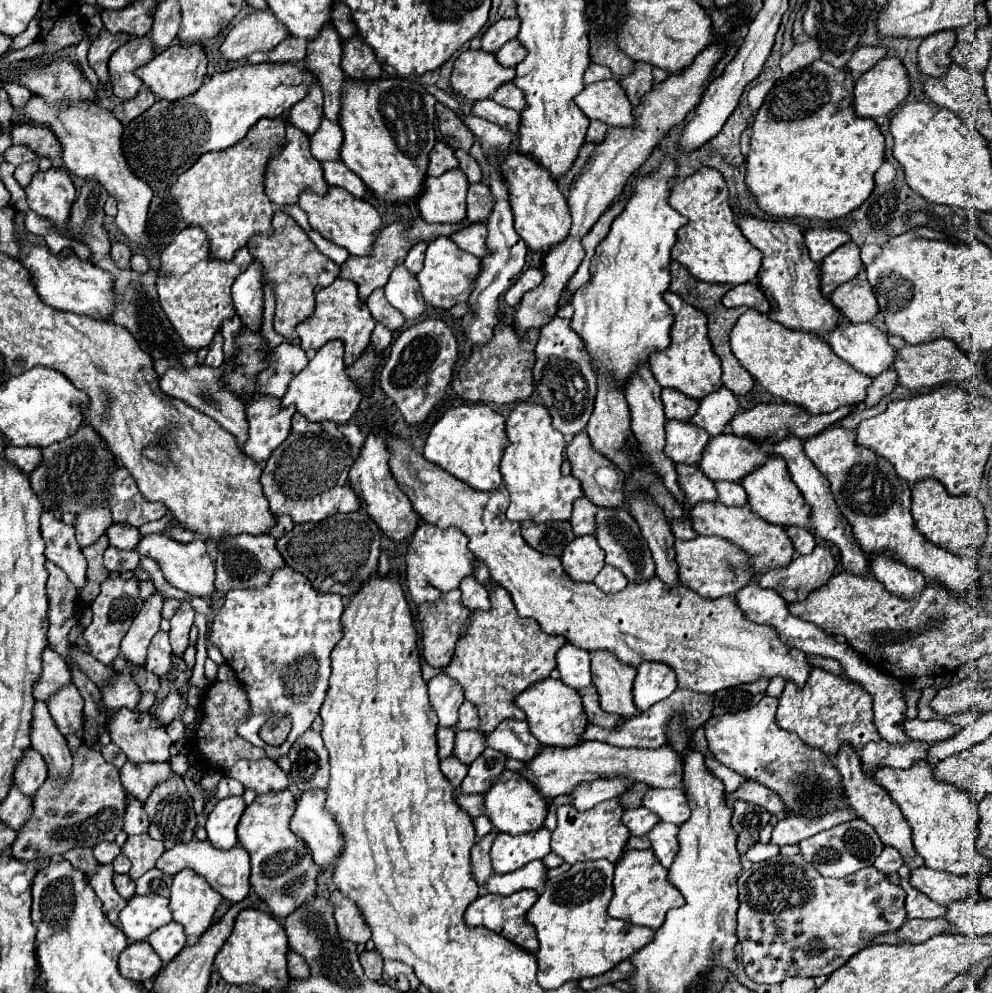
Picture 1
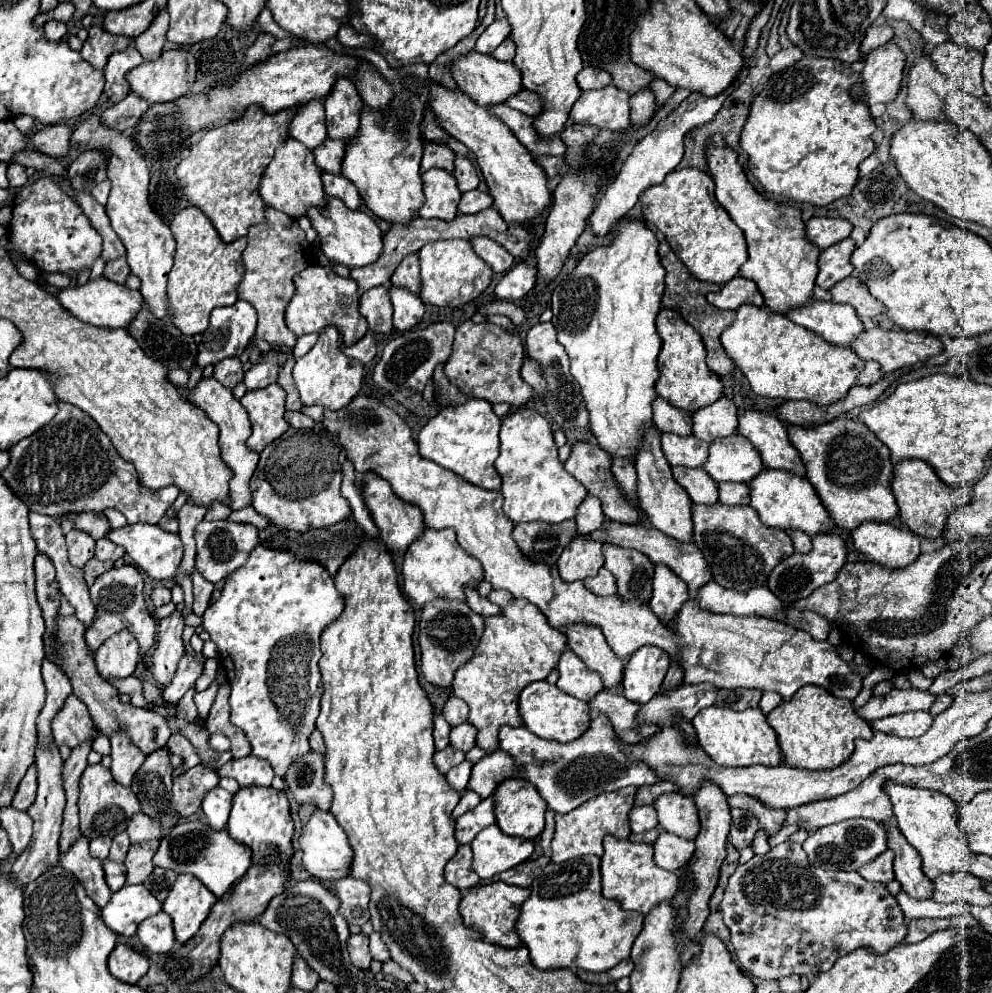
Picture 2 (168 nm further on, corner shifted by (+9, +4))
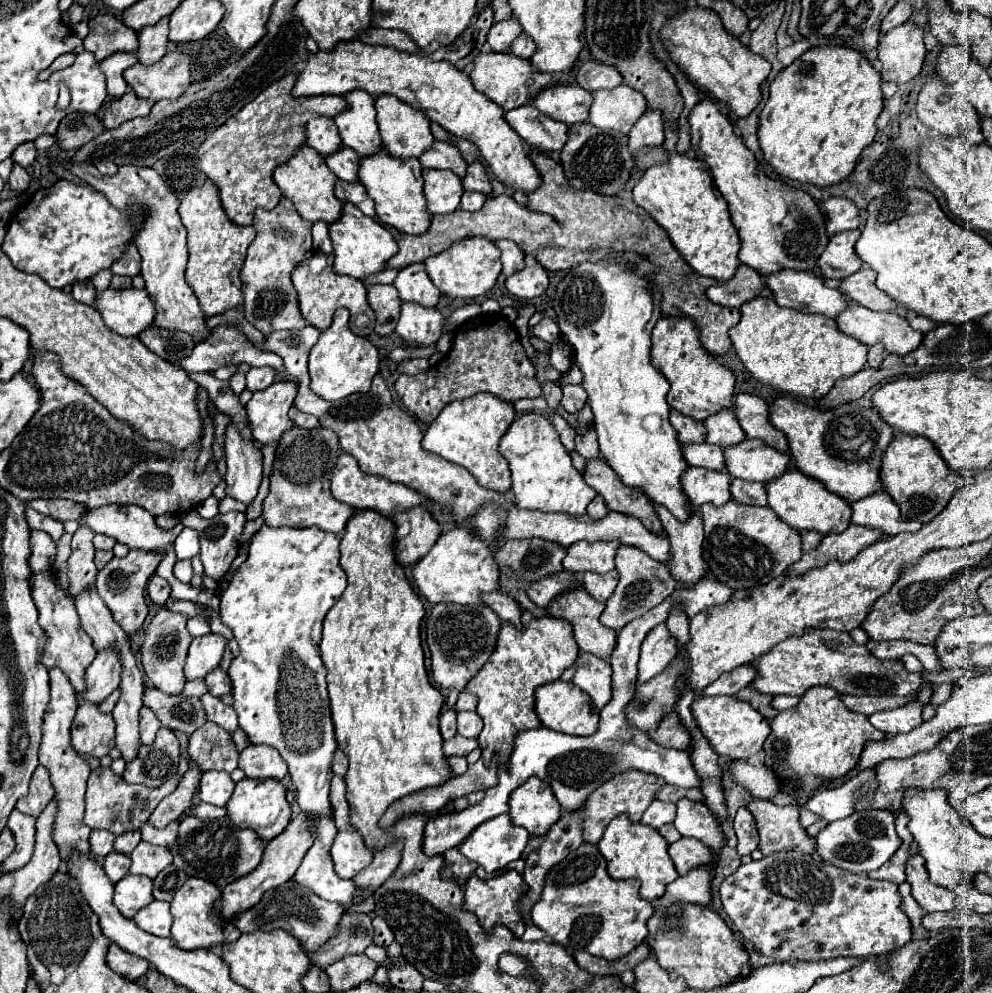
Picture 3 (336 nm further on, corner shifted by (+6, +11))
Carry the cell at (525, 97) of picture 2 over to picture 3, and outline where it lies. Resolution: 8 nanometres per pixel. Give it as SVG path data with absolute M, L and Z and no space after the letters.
M560 84L538 92L532 100L540 112L568 126L586 122L592 106L592 94L576 84Z

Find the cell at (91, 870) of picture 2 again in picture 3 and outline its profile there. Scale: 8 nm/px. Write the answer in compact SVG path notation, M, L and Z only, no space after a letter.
M50 668L50 704L44 714L44 724L42 724L42 744L40 744L40 764L50 772L52 786L56 790L54 800L58 802L58 812L54 818L54 842L60 848L60 856L66 858L72 850L78 850L86 856L90 856L90 828L84 824L84 790L86 790L86 780L90 774L90 766L84 758L78 756L78 752L70 744L70 728L72 720L78 708L78 696L68 682L66 674L60 668Z

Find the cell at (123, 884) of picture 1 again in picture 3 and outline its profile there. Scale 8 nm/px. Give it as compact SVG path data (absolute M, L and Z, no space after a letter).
M110 852L110 856L104 858L104 870L114 884L128 874L128 868L130 868L130 858L120 852Z

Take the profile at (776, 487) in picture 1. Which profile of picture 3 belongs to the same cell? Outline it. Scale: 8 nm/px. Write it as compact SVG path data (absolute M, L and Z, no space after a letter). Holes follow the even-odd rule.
M790 468L784 476L772 480L766 484L768 490L768 506L780 514L780 518L790 524L794 530L802 530L802 550L814 550L820 540L822 534L830 534L830 532L844 532L850 526L850 504L844 502L844 498L832 494L830 490L826 490L826 486L814 478L808 478L806 474L802 474L796 468ZM808 530L816 530L816 532L808 532ZM822 532L822 534L820 534Z

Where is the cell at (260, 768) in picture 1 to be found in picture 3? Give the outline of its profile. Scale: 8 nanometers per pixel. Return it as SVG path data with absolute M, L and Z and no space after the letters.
M250 744L240 752L238 768L250 778L274 778L282 780L288 774L288 766L278 754L278 750L264 744Z

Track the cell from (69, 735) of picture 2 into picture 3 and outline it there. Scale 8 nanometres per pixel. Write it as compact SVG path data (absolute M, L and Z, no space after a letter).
M80 704L78 712L74 716L74 726L72 726L72 746L78 754L102 758L114 748L114 718L112 714L104 714L98 710L94 704Z

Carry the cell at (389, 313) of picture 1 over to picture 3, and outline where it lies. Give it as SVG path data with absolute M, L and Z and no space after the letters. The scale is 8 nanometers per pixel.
M374 284L368 288L368 302L376 314L374 332L380 336L390 336L400 318L400 298L394 286Z

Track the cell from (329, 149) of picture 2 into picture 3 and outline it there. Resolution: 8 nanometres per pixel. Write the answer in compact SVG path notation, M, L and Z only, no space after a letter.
M342 146L336 154L326 156L328 168L344 182L356 182L358 180L358 168L360 168L360 156L354 154L354 150Z

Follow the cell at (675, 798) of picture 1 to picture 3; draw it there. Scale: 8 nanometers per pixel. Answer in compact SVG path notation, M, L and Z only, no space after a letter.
M684 798L678 802L678 814L674 826L682 836L696 838L704 842L710 850L718 852L726 844L726 836L722 832L720 820L710 812L712 810L702 802L692 802Z

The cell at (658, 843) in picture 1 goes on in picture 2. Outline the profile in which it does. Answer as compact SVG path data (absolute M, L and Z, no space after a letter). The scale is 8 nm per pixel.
M663 831L653 843L653 849L655 849L655 863L659 867L667 871L677 871L691 859L695 843L689 839L681 839L669 831Z

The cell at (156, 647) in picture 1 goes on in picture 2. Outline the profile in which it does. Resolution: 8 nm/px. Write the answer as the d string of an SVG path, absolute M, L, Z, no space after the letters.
M123 565L105 571L95 579L89 591L91 591L91 601L97 609L95 621L85 629L85 641L91 651L99 649L99 645L119 629L129 629L129 627L135 633L140 649L145 652L151 651L156 642L157 621L147 611L147 605L143 601L143 577L135 565Z

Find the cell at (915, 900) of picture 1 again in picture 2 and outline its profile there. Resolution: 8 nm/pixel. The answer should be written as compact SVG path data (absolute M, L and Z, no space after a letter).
M903 889L895 897L901 905L907 919L921 919L921 917L953 917L967 913L971 905L967 903L935 903L931 899L913 899Z

